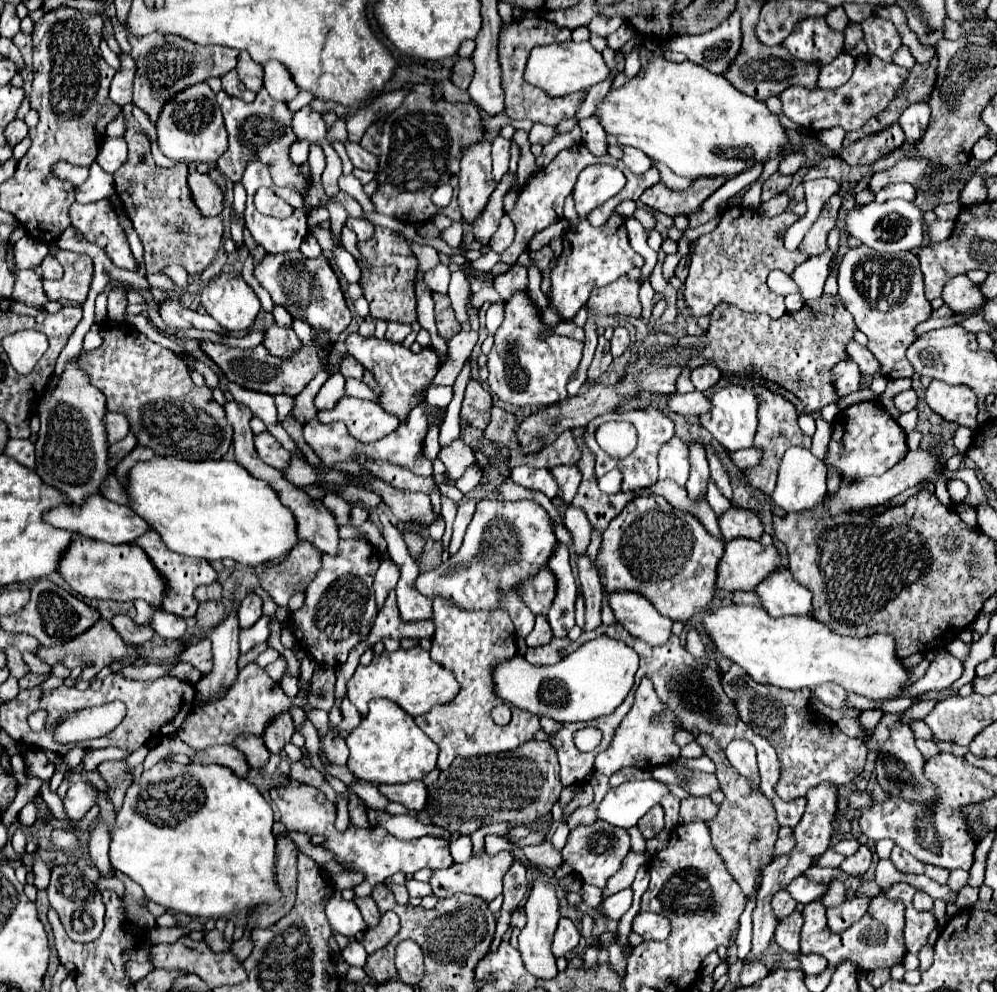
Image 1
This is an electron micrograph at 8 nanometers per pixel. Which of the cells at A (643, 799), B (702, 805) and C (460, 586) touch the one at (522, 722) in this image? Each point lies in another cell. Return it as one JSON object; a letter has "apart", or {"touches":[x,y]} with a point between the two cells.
{"A":"apart","B":"apart","C":{"touches":[482,608]}}

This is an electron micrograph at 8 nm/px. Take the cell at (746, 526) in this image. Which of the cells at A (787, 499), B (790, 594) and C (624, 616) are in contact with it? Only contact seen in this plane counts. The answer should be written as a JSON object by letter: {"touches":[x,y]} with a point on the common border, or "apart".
{"A":"apart","B":"apart","C":"apart"}

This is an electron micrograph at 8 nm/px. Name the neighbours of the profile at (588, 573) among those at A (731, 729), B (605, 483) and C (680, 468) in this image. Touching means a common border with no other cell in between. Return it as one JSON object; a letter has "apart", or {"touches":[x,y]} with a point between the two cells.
{"A":{"touches":[593,629]},"B":"apart","C":"apart"}

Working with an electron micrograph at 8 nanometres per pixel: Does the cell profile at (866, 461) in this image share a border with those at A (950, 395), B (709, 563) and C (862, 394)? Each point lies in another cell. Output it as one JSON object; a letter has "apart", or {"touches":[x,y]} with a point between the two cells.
{"A":"apart","B":"apart","C":{"touches":[858,402]}}

